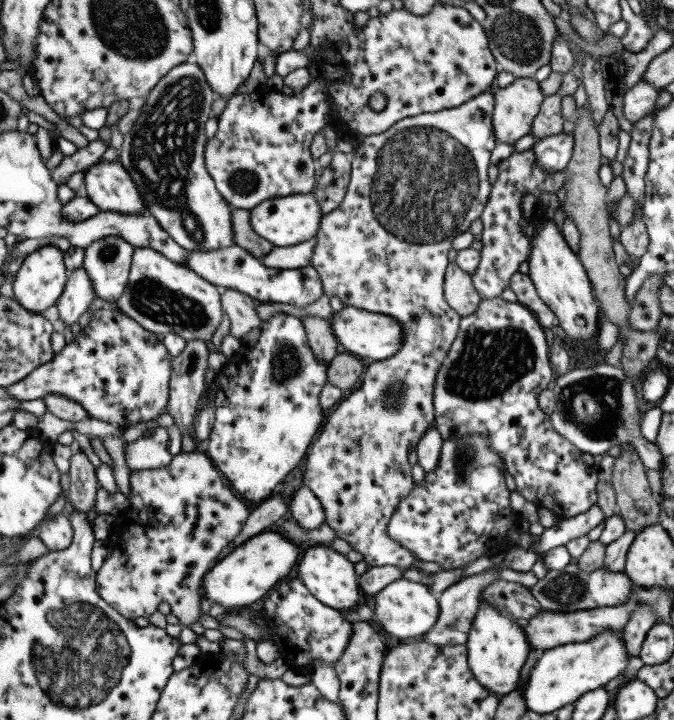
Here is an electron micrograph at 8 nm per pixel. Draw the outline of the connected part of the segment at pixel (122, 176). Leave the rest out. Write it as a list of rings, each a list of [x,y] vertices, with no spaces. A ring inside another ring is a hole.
[[[118,161],[92,164],[85,171],[85,192],[100,211],[143,214],[147,210],[137,184]]]

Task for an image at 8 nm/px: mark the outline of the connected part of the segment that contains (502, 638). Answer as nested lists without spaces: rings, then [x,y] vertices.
[[[480,600],[480,602],[477,617],[474,619],[465,644],[468,651],[467,663],[474,678],[486,690],[501,697],[517,688],[530,648],[526,642],[523,621],[518,618],[512,620],[487,600]]]

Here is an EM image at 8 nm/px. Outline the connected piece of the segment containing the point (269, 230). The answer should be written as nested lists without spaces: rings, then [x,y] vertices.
[[[313,193],[293,194],[262,201],[250,210],[254,232],[275,247],[294,246],[310,240],[320,230],[323,212]]]

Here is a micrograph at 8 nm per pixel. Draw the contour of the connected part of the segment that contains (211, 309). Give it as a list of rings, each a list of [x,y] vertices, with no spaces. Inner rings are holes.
[[[136,247],[134,253],[132,253],[127,290],[122,292],[122,296],[118,298],[118,308],[123,314],[126,314],[145,330],[155,335],[166,335],[168,332],[174,332],[188,341],[194,339],[210,344],[210,338],[218,330],[224,316],[221,307],[221,294],[220,289],[214,284],[210,284],[204,278],[198,277],[195,272],[190,271],[188,268],[167,260],[162,253],[148,248]]]

